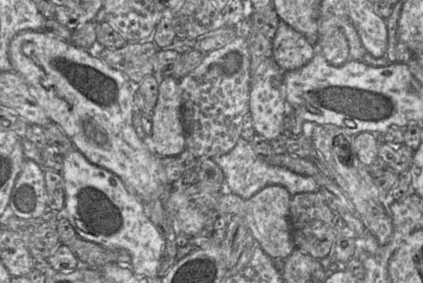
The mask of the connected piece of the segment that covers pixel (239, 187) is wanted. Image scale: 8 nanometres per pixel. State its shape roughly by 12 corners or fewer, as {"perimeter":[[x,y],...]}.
{"perimeter":[[239,139],[213,158],[225,190],[249,199],[265,187],[284,187],[293,197],[317,192],[312,177],[259,157]]}

